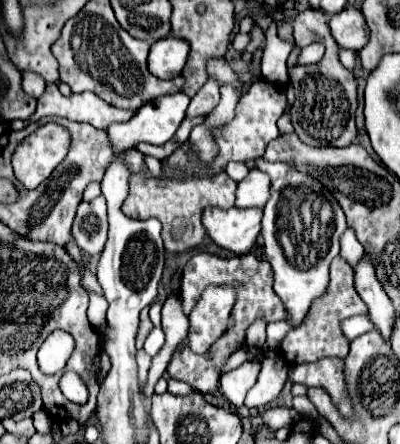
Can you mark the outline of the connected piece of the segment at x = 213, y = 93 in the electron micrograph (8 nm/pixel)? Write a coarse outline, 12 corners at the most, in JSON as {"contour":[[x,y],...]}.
{"contour":[[208,79],[186,115],[208,115],[220,103],[220,83]]}

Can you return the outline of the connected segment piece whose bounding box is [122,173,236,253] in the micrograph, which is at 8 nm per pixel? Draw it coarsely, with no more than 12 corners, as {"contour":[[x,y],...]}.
{"contour":[[132,175],[122,213],[156,217],[164,247],[184,253],[206,237],[202,211],[234,207],[236,181]]}

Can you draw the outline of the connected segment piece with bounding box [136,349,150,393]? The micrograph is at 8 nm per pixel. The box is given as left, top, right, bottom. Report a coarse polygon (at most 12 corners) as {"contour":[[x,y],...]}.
{"contour":[[140,349],[136,353],[140,393],[144,391],[150,357]]}

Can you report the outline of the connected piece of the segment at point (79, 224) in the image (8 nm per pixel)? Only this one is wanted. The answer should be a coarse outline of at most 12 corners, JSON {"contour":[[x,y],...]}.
{"contour":[[104,195],[80,203],[72,237],[86,255],[104,251]]}

